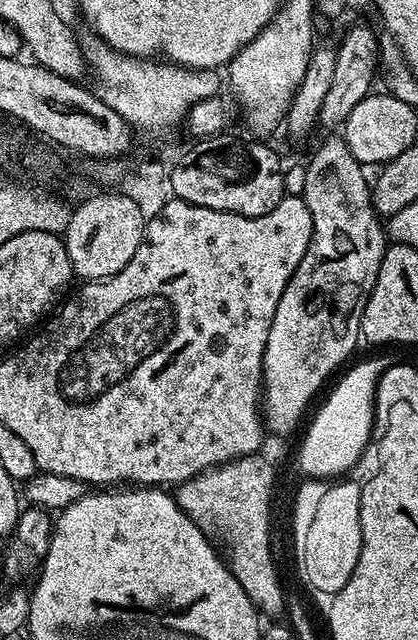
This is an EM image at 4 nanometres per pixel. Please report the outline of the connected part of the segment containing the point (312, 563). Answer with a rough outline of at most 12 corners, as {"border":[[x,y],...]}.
{"border":[[337,481],[307,534],[307,573],[327,597],[362,550],[361,484]]}

